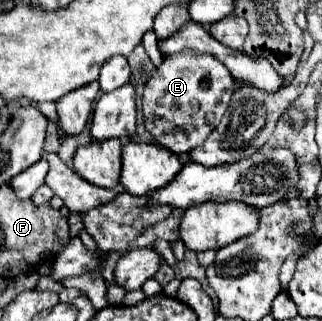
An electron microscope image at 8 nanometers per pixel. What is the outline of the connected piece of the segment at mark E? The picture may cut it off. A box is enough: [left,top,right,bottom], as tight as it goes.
[144,50,236,154]

